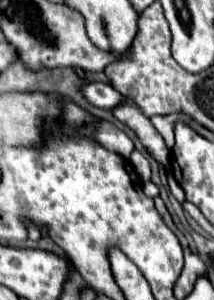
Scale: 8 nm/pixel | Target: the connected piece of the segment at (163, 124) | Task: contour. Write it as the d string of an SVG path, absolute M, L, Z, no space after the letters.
M172 115L172 117L150 117L152 125L158 129L158 133L164 137L166 145L169 149L174 147L174 125L178 121L184 121L188 123L190 127L194 127L194 121L192 119L182 119L182 115Z

